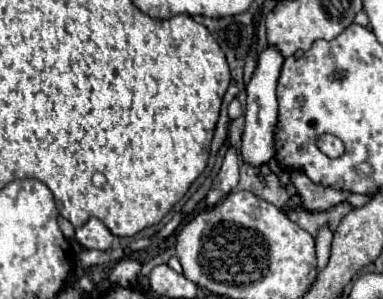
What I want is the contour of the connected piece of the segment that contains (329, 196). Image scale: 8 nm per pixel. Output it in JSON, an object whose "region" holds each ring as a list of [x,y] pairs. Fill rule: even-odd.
{"region":[[[289,170],[289,178],[291,184],[297,188],[299,196],[303,198],[305,210],[309,212],[325,212],[351,196],[351,192],[347,190],[337,190],[333,186],[317,186],[307,178],[303,170]]]}

